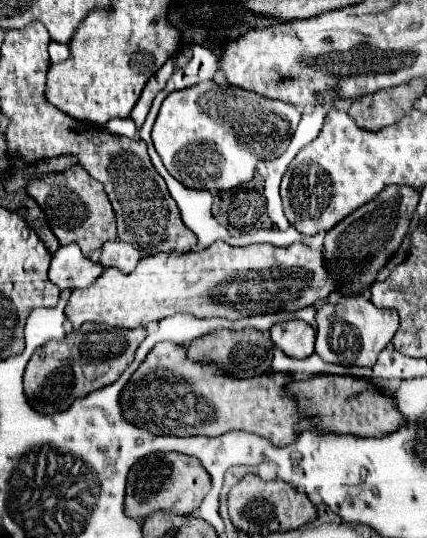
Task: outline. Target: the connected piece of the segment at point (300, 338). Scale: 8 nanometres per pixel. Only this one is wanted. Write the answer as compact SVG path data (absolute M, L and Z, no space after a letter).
M282 321L270 329L272 343L288 357L306 359L314 353L314 329L306 321Z

